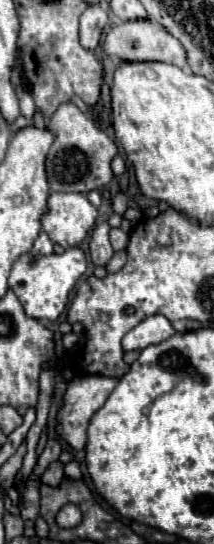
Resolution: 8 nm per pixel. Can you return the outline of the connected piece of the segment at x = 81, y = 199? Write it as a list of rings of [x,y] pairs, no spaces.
[[[51,193],[49,213],[43,217],[43,231],[61,247],[79,245],[97,219],[95,205],[85,193]]]

